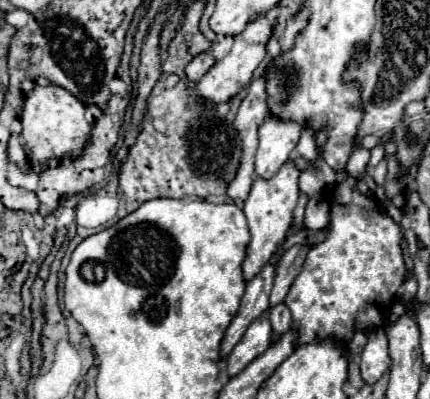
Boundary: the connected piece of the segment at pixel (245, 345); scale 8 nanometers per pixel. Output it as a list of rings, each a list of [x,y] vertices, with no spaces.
[[[262,315],[256,321],[252,321],[244,337],[238,341],[238,345],[232,349],[228,357],[228,375],[232,377],[240,373],[252,359],[264,353],[270,347],[272,337],[274,337],[274,329],[272,329],[268,315]]]

